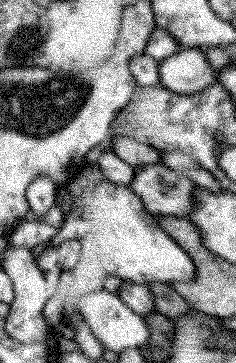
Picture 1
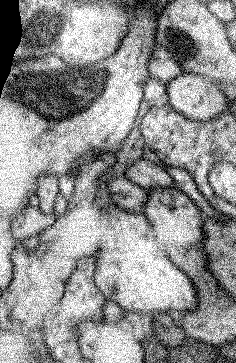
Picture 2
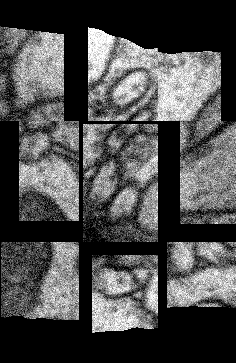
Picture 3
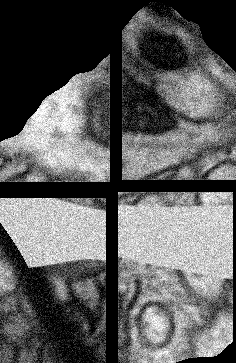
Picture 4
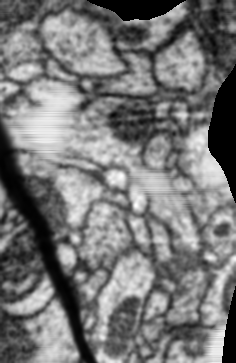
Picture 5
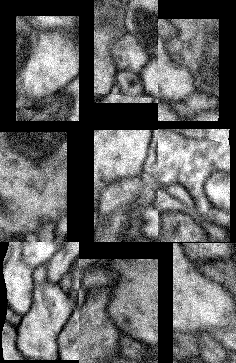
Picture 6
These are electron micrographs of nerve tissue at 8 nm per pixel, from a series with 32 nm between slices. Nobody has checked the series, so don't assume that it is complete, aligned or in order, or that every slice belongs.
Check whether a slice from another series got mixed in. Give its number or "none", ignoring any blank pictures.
5

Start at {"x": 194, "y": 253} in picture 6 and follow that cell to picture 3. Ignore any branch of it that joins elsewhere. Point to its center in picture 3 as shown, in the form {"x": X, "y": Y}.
{"x": 147, "y": 155}

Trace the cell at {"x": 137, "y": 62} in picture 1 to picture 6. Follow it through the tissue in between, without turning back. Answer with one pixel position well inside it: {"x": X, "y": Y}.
{"x": 130, "y": 83}

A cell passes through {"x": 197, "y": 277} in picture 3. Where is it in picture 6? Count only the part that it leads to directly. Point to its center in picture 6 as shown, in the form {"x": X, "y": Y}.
{"x": 37, "y": 335}

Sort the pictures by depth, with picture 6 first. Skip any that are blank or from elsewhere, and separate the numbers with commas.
6, 4, 2, 1, 3

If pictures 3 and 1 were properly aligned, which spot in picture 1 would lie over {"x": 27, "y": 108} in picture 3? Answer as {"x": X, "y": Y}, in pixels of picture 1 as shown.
{"x": 219, "y": 84}

